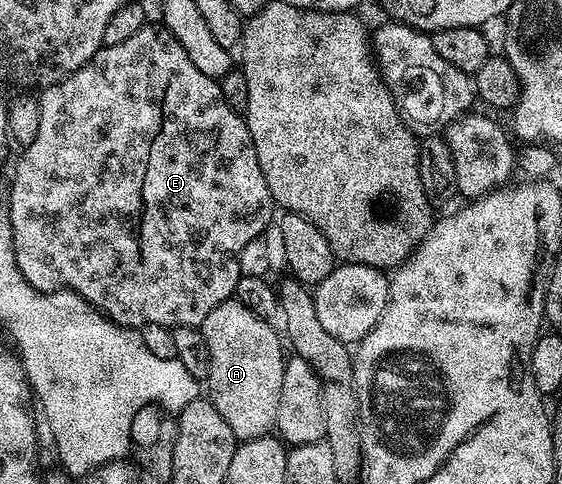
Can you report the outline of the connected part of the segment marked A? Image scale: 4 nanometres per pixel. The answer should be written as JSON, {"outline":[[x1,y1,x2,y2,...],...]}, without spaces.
{"outline":[[233,296,218,304,218,308,206,316,202,329,206,348,210,348,206,394,214,408,218,408,222,420,230,424,230,432,234,432,237,440,271,435,278,416,278,396,282,396,286,357,277,327,262,320,262,316,254,316,246,304]]}

